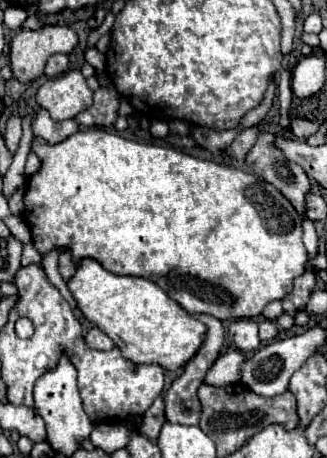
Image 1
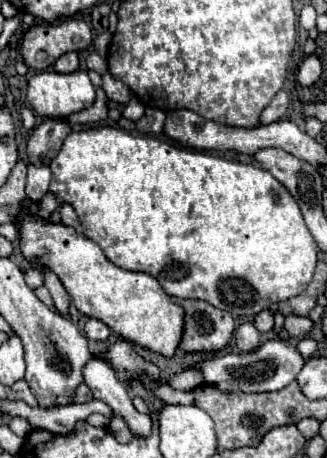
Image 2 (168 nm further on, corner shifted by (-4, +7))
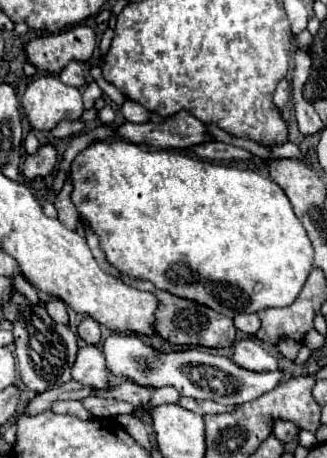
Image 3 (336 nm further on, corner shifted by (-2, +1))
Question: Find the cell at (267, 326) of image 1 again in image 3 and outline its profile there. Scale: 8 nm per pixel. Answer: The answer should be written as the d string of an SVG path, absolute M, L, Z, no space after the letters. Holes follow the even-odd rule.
M236 314L234 316L234 326L240 332L246 332L246 334L252 336L260 328L260 318L256 314Z

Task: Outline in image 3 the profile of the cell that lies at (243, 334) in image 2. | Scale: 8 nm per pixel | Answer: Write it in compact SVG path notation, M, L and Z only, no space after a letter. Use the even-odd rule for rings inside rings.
M246 338L240 340L234 346L234 356L232 360L244 368L244 370L252 370L252 372L270 372L278 368L278 360L274 356L270 356L258 340L254 338Z

